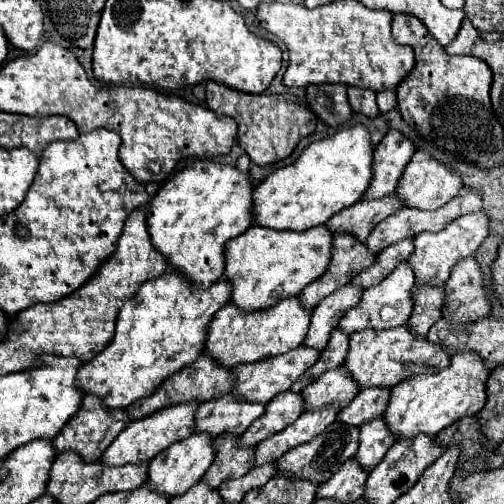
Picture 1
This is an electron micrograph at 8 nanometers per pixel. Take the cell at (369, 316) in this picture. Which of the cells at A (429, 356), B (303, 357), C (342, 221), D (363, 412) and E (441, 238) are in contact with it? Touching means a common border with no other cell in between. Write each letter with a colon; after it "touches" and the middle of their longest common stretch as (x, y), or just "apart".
A: touches (377, 329)
B: apart
C: apart
D: apart
E: touches (412, 271)

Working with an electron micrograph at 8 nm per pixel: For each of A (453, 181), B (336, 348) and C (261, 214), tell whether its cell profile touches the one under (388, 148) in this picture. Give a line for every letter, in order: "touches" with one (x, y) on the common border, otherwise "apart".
A: touches (403, 171)
B: apart
C: touches (371, 173)

